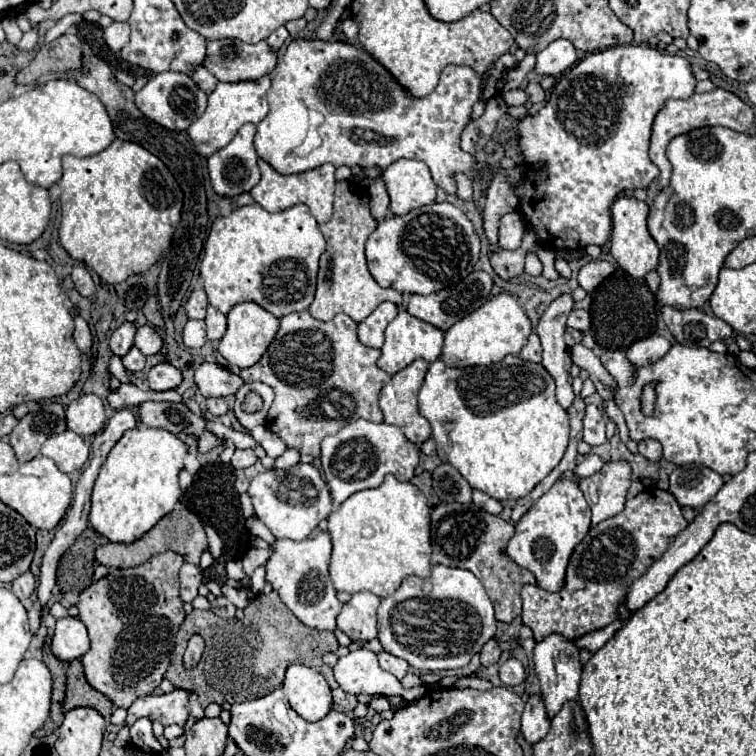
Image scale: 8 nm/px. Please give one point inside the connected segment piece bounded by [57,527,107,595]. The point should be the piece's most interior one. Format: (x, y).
(75, 570)

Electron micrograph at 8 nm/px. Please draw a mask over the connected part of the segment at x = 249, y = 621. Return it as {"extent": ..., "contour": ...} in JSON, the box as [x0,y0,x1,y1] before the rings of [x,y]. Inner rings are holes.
{"extent":[165,591,339,707],"contour":[[[275,591],[269,595],[259,595],[245,609],[243,619],[221,619],[215,613],[193,609],[179,627],[175,637],[175,649],[171,653],[171,665],[165,673],[177,689],[195,691],[199,703],[207,707],[209,703],[241,703],[257,697],[265,697],[275,687],[283,683],[285,669],[293,663],[307,665],[325,675],[331,689],[337,689],[337,681],[327,665],[323,665],[323,655],[337,651],[339,643],[331,631],[317,631],[303,625],[279,599]],[[195,635],[205,639],[205,653],[195,669],[183,667],[183,654],[189,639]]]}

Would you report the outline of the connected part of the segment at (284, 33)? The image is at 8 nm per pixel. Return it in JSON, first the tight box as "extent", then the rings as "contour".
{"extent":[267,27,289,49],"contour":[[[279,27],[279,29],[275,29],[269,37],[267,37],[267,43],[271,45],[271,49],[281,49],[281,45],[285,43],[285,39],[289,37],[289,31],[285,29],[285,27]]]}

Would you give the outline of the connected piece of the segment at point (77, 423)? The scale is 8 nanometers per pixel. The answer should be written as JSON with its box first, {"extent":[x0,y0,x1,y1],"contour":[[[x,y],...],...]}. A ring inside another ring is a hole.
{"extent":[65,395,107,437],"contour":[[[81,395],[79,399],[71,401],[65,415],[67,415],[67,429],[83,437],[97,435],[107,421],[103,401],[97,395]]]}

